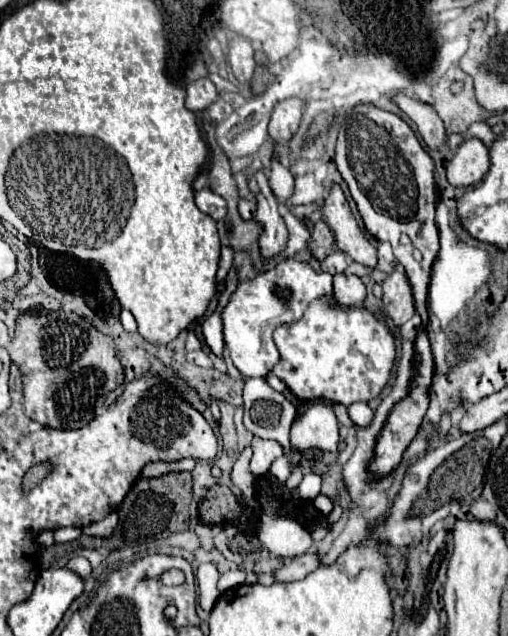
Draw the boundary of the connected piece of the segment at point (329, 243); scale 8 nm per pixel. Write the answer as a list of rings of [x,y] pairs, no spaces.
[[[318,219],[314,223],[314,233],[310,241],[312,255],[322,261],[334,249],[334,245],[336,245],[336,239],[332,239],[332,231],[328,231],[328,223],[324,223],[324,219]]]

